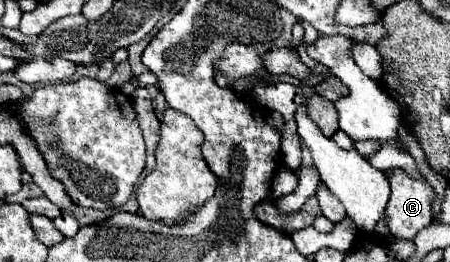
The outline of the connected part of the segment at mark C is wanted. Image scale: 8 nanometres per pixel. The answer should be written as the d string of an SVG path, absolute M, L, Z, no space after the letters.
M403 169L389 173L391 197L385 209L391 235L413 241L415 235L433 221L431 185L411 179Z

